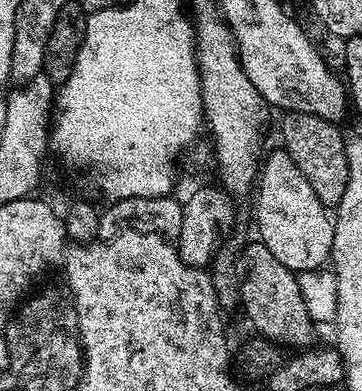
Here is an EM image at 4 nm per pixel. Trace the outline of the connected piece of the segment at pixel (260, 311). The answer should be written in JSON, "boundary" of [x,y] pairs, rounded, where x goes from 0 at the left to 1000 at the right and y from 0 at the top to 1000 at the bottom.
{"boundary":[[[715,614],[677,629],[669,645],[669,714],[663,721],[663,783],[688,824],[729,870],[749,870],[782,893],[845,895],[870,877],[873,829],[854,806],[826,737],[820,703],[779,670],[754,657],[751,645]]]}

